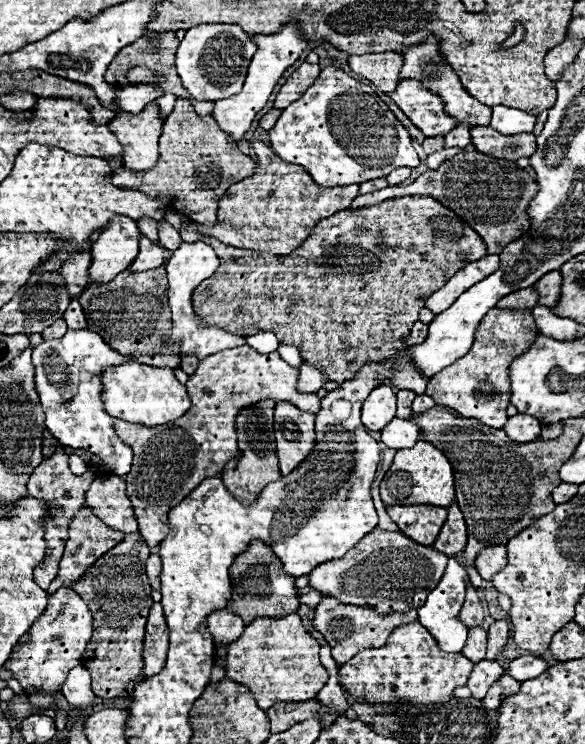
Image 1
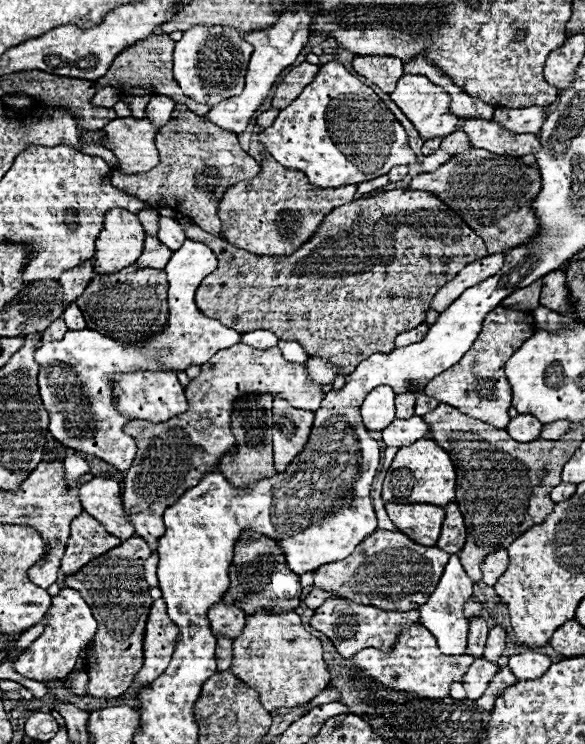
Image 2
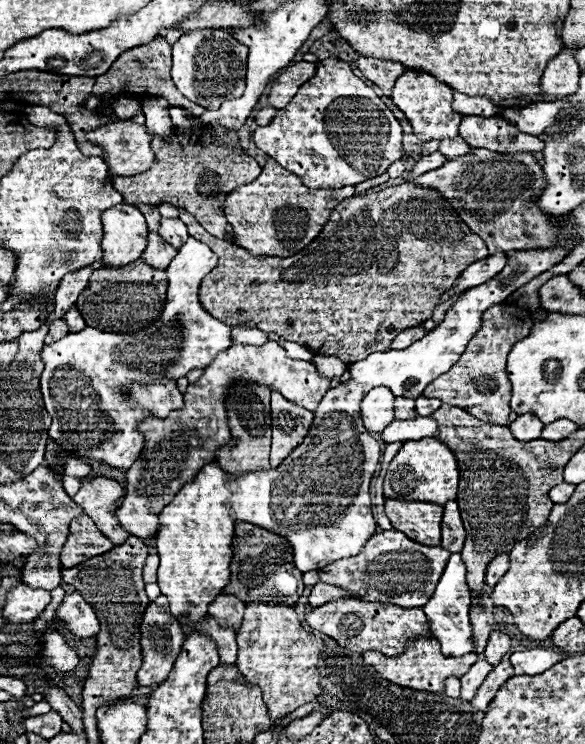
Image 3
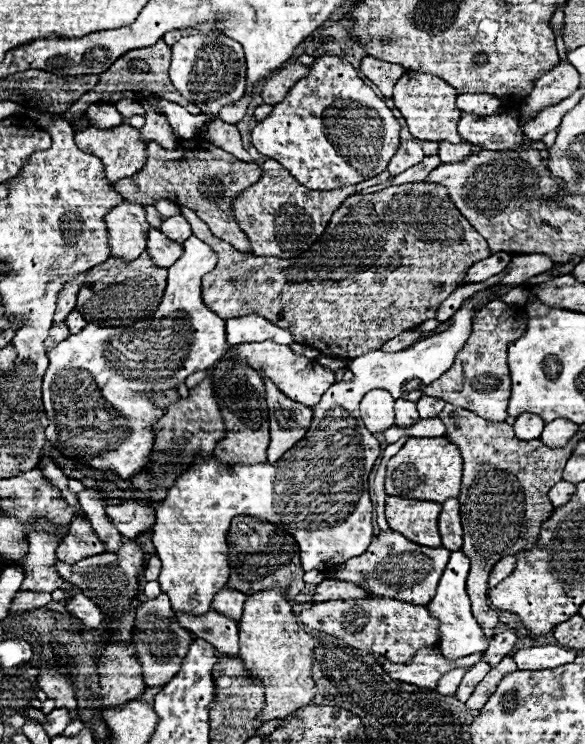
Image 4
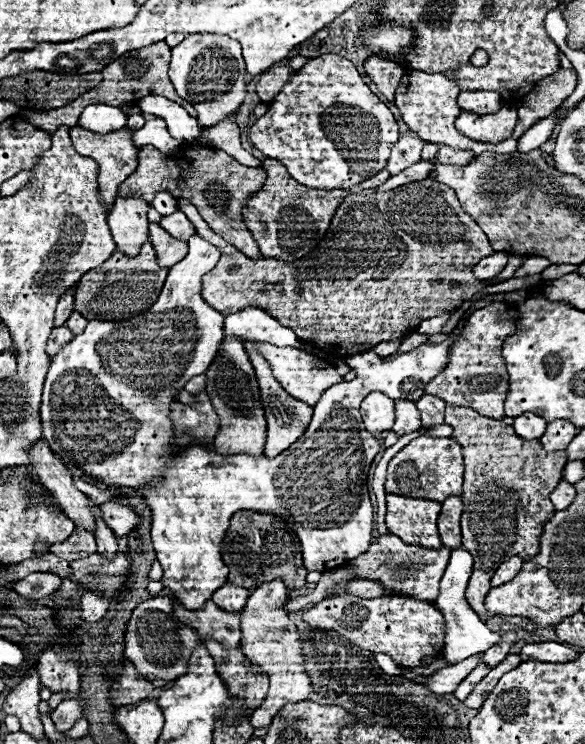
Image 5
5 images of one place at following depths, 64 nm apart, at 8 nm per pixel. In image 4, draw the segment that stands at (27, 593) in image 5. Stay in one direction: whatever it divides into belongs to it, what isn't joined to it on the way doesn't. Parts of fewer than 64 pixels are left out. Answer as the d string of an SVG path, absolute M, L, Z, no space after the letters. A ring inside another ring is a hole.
M28 532L30 550L23 563L24 582L22 590L32 592L54 592L62 588L64 580L56 572L56 546L60 546L62 536L48 532Z

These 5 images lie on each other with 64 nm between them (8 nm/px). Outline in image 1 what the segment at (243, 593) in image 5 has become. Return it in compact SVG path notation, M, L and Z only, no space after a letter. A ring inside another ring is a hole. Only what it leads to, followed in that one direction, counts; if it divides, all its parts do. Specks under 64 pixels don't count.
M216 610L208 616L208 630L214 636L216 646L228 646L230 642L236 642L240 634L244 632L244 622L240 616L230 614L228 610Z

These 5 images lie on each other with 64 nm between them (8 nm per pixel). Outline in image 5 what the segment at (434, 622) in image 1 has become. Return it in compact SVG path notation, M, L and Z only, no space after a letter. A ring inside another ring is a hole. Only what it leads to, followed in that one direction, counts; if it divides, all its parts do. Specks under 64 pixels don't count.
M458 548L452 550L450 554L450 562L448 568L440 580L440 594L438 598L432 602L432 606L436 610L442 612L444 620L446 620L446 640L444 640L444 658L450 664L462 662L474 654L480 654L484 650L488 650L490 646L494 646L498 642L498 634L490 632L486 628L486 624L476 616L476 612L472 612L472 608L468 606L468 600L464 596L466 586L468 586L468 578L472 574L472 554L468 554L466 550Z

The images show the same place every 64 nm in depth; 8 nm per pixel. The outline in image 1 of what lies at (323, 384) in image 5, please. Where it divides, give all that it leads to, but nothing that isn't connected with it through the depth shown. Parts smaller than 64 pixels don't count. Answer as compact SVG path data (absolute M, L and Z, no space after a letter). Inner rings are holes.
M246 344L246 346L238 346L238 348L230 348L230 350L212 354L198 364L196 372L186 382L186 390L192 400L192 408L184 416L174 420L174 424L168 422L162 426L146 428L140 424L128 424L124 420L114 422L116 434L122 438L122 442L126 446L130 446L134 450L132 470L126 474L126 492L134 506L134 514L138 520L138 532L142 534L144 542L150 548L156 548L168 536L168 524L166 524L168 512L174 506L178 506L204 478L218 476L224 470L226 462L230 462L238 454L238 438L236 438L234 422L242 408L262 402L262 400L274 400L274 402L286 400L286 402L292 402L296 408L310 412L310 414L316 414L320 410L320 398L316 394L300 394L296 390L296 382L298 382L298 368L288 366L278 356L278 352L258 354L254 348L250 348Z

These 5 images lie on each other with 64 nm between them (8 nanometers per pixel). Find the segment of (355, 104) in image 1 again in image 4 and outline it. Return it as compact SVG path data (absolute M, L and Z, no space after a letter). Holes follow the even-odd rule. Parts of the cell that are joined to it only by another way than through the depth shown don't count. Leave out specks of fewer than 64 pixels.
M322 56L310 66L310 76L296 82L284 102L276 104L272 114L254 126L252 144L264 156L278 160L308 190L336 190L360 184L384 172L400 146L400 124L382 98L358 78L350 62L340 56Z

